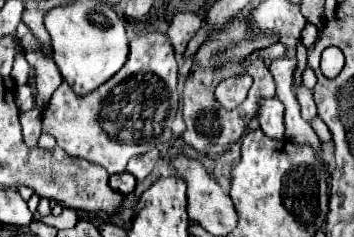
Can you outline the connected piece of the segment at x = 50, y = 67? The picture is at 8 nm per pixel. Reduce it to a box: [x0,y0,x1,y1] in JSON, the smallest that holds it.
[18,23,62,109]

